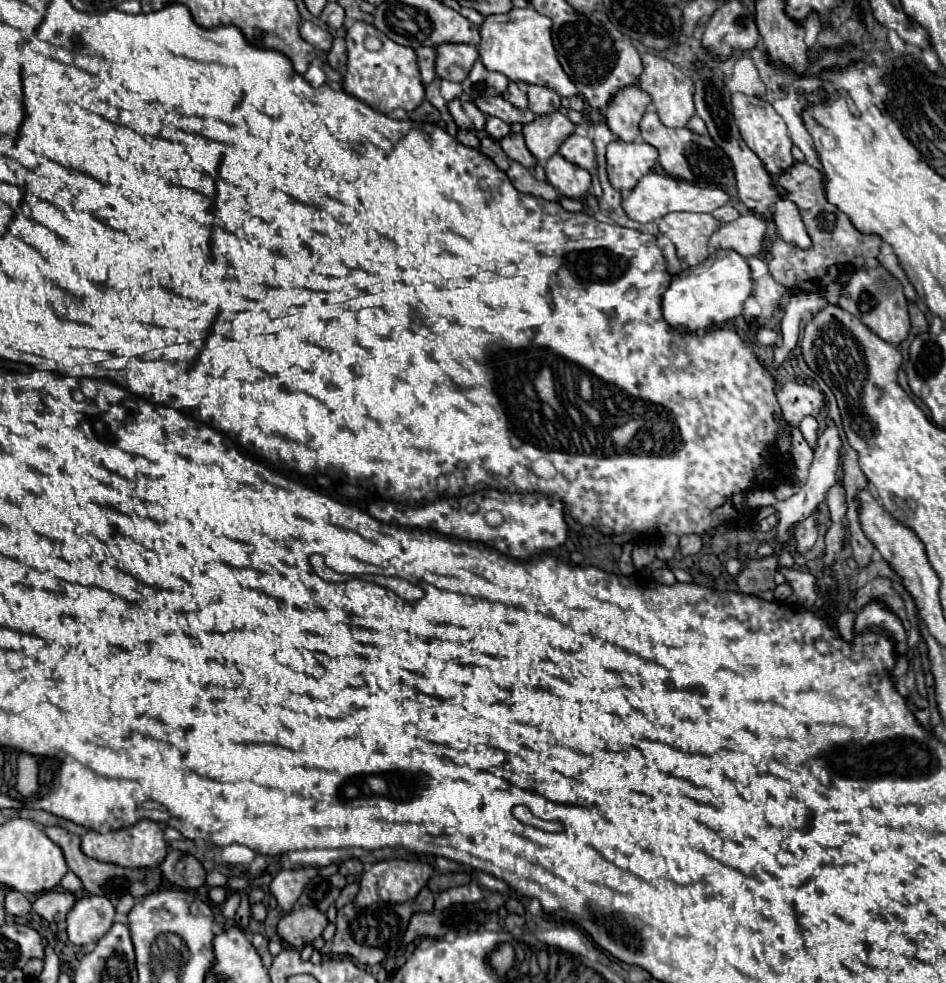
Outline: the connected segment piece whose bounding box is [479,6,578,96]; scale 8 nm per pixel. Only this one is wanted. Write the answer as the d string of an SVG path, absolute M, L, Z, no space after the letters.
M531 6L513 8L507 14L487 16L481 24L479 54L487 70L501 72L513 82L547 86L559 96L578 94L577 86L569 80L557 60L557 52L551 42L551 20L543 14L537 14L537 10L533 10Z

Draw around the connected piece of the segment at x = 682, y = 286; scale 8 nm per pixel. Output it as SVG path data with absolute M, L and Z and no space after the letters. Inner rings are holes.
M717 250L699 266L685 268L671 278L669 288L661 296L663 318L677 332L705 332L711 324L719 326L741 316L743 302L751 296L751 286L751 270L747 260L735 250Z

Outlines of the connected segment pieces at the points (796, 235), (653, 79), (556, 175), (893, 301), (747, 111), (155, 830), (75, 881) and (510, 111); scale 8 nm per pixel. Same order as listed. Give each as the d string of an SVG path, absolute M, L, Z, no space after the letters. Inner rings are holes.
M781 198L775 204L775 214L773 216L775 216L773 220L775 220L777 232L785 242L789 242L793 246L799 246L799 248L809 248L811 246L811 238L805 230L801 214L791 200Z
M643 54L643 64L645 70L639 76L639 86L651 96L657 114L661 118L661 122L669 128L685 128L689 118L695 114L695 106L693 106L693 94L695 94L695 86L693 80L675 64L671 64L669 60L655 56L655 54Z
M555 154L545 164L547 182L567 198L581 198L591 188L591 174L571 162L567 162L561 154Z
M881 264L875 266L875 268L867 268L867 266L857 268L853 272L853 276L849 278L849 282L841 290L839 306L843 310L847 310L849 314L853 314L855 318L859 318L879 338L883 338L885 342L889 342L893 346L899 346L909 334L909 314L907 314L909 302L907 302L907 298L903 294L903 286Z
M741 92L733 94L731 104L733 104L733 118L735 118L735 124L739 126L741 138L763 160L767 172L777 176L777 174L783 174L787 168L791 168L795 160L791 156L791 140L787 136L787 126L783 118L773 110L773 106L757 96L747 96Z
M141 820L131 828L107 832L107 834L99 834L95 830L89 830L83 836L81 850L89 858L95 858L99 862L111 862L111 864L117 864L123 868L157 868L167 856L167 844L163 840L163 830L153 820Z
M67 872L67 874L63 876L61 886L63 886L65 890L69 890L69 892L81 892L81 888L83 888L81 880L79 880L79 878L77 878L73 872Z
M495 96L495 98L479 98L475 100L475 104L489 116L497 116L501 118L503 122L507 124L529 124L535 114L531 110L519 110L515 108L513 104L509 104L507 100L503 100L501 96Z

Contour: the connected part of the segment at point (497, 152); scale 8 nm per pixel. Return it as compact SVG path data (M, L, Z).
M481 136L481 148L479 148L485 156L489 156L499 170L507 170L509 168L509 158L505 156L505 152L501 150L499 142L489 138L489 136Z

